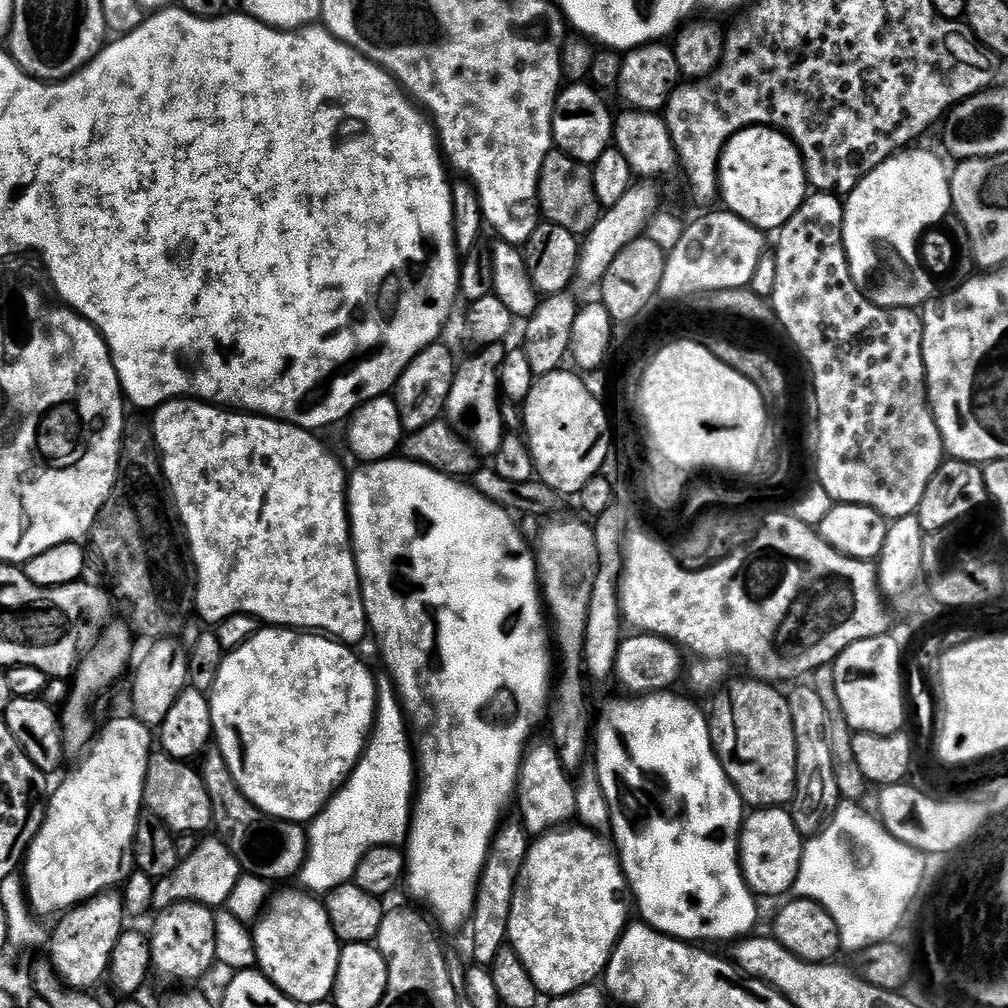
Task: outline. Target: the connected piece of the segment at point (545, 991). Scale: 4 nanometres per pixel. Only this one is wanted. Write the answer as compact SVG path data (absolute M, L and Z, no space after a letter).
M557 826L547 832L539 833L529 843L528 853L522 862L520 873L516 879L516 889L514 890L514 898L510 906L510 918L508 919L507 943L518 954L518 958L522 958L522 966L526 966L526 974L530 974L530 978L534 978L536 989L548 998L565 996L571 992L576 992L579 988L587 988L595 985L603 977L604 970L608 967L608 963L612 957L614 946L620 940L620 935L624 933L625 928L630 923L630 917L628 917L628 904L630 908L628 879L624 877L624 868L620 865L620 858L613 841L608 838L603 840L604 836L599 831L590 827L568 827L572 826Z

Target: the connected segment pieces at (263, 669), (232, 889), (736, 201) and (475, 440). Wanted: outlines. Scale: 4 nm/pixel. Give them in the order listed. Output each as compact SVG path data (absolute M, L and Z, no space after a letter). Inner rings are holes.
M264 626L245 644L231 649L223 657L209 699L214 743L222 750L226 766L230 766L230 774L234 774L234 782L240 787L240 793L266 814L277 816L280 820L307 825L316 819L316 815L328 805L328 801L344 787L344 781L351 776L356 763L360 761L364 747L368 744L368 738L372 735L372 726L376 723L376 676L352 652L355 651L349 645L323 634L305 634L295 628Z
M219 838L204 840L192 853L181 859L180 865L169 874L155 881L152 907L163 910L175 904L204 904L213 910L227 905L227 900L237 895L242 869L238 858L230 854L224 841Z
M767 126L744 128L741 132L736 132L729 137L720 154L719 174L718 196L721 201L724 199L723 207L765 234L772 234L779 230L804 205L804 201L810 195L804 159L801 158L800 151L796 149L796 143L784 133Z
M503 343L490 344L481 351L484 352L481 356L472 356L465 364L463 361L456 369L456 377L444 403L443 419L481 457L494 457L506 435L504 412L500 409L502 391L498 383L498 369L504 361L505 351Z

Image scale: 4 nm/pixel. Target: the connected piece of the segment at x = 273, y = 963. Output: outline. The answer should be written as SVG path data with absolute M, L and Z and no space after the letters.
M299 891L284 892L277 900L275 897L251 935L256 944L259 971L297 1005L314 1006L332 996L342 943L335 934L325 905L315 895Z

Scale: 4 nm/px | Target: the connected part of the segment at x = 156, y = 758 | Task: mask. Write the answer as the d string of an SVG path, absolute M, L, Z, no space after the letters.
M153 751L146 770L146 786L144 787L144 803L147 811L171 828L173 833L204 832L213 827L210 794L206 790L206 782L199 771L192 768L191 763L172 757L166 751Z

